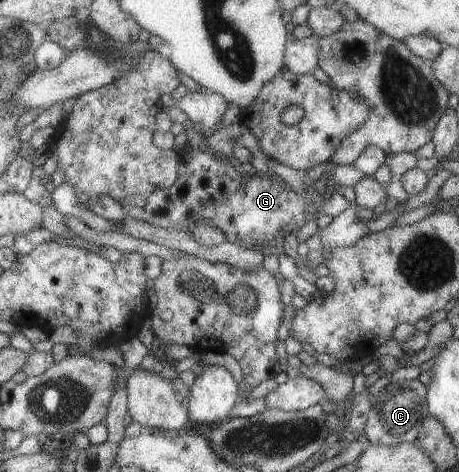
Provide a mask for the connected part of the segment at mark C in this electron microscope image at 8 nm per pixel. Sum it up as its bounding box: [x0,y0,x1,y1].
[364,379,428,446]

